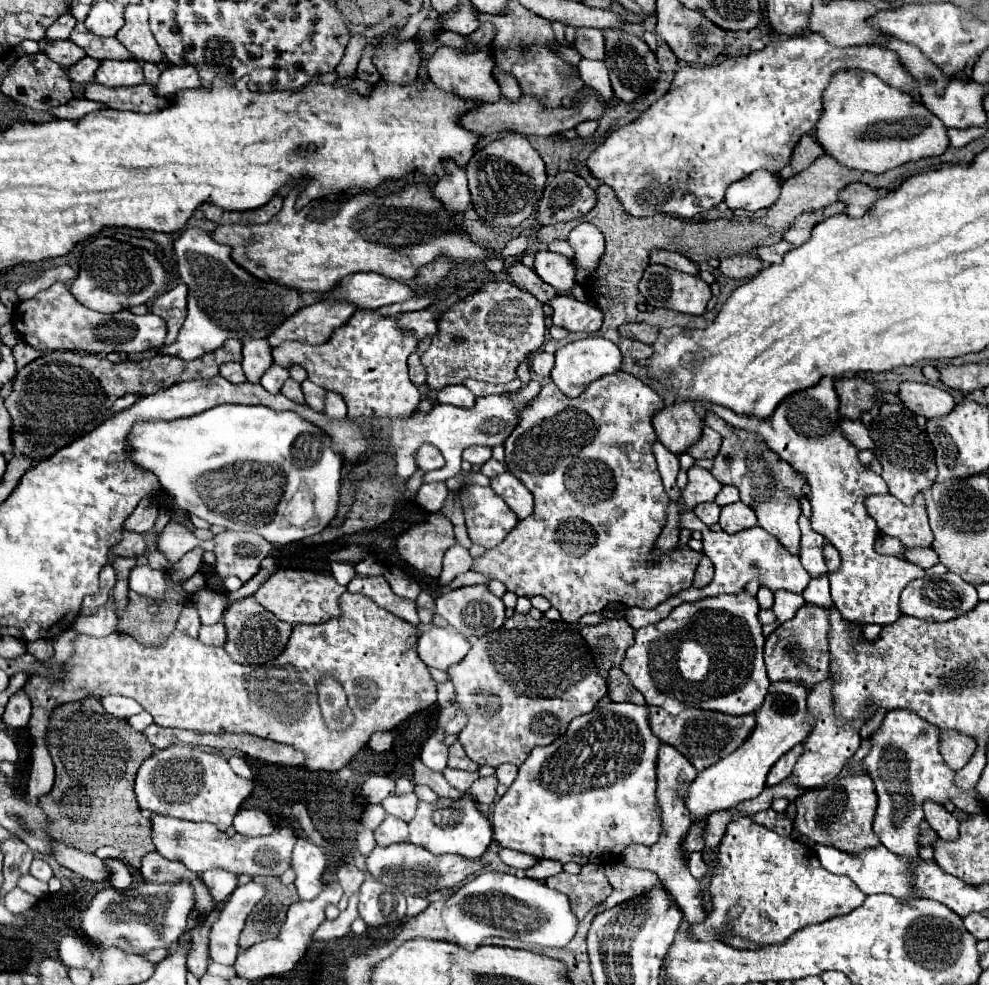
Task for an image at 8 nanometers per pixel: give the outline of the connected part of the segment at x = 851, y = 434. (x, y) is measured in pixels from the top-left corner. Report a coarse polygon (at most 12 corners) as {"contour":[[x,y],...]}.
{"contour":[[840,420],[842,434],[858,448],[874,448],[860,420]]}

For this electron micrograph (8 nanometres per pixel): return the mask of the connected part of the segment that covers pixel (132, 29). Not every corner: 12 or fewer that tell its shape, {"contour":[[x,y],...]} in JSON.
{"contour":[[128,6],[116,38],[142,62],[164,54],[144,6]]}

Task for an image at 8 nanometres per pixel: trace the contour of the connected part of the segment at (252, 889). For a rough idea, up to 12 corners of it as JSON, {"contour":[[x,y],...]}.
{"contour":[[256,882],[238,886],[210,932],[210,960],[232,966],[238,936],[264,896]]}

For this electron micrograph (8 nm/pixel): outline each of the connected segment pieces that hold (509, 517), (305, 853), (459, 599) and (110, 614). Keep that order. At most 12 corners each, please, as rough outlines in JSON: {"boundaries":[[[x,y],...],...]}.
{"boundaries":[[[490,486],[462,488],[472,542],[492,548],[518,516]],[[298,840],[292,870],[300,900],[320,894],[316,846]],[[484,586],[436,598],[436,612],[464,636],[504,624],[504,604]],[[114,610],[78,614],[78,634],[106,636],[116,630]]]}

